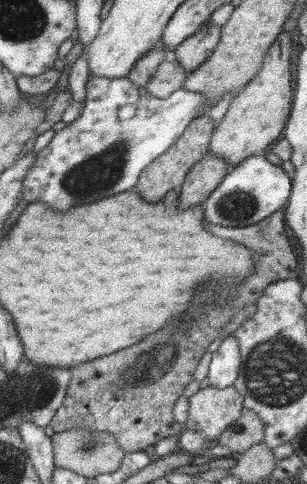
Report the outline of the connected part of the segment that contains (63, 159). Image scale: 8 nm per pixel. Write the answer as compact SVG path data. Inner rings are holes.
M90 75L85 85L86 100L81 113L76 120L56 127L51 140L36 154L32 169L28 169L26 177L22 179L21 193L26 202L42 200L54 210L66 210L70 204L92 202L122 190L130 190L136 184L142 168L148 167L154 158L180 138L188 123L199 115L200 107L204 105L204 98L196 92L178 88L168 97L157 98L148 94L145 88L132 84L126 77L109 79ZM122 106L134 106L134 115L123 120L119 118L118 110Z

